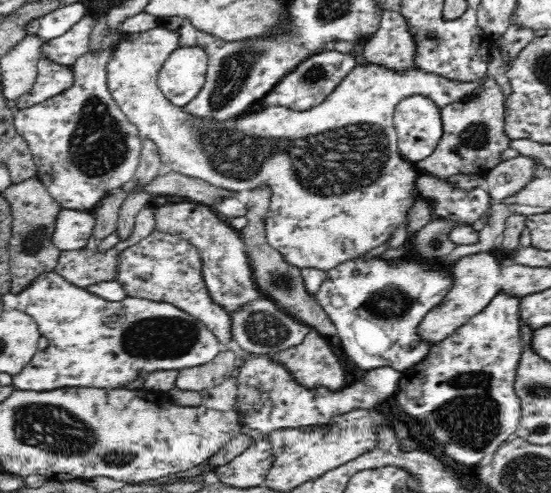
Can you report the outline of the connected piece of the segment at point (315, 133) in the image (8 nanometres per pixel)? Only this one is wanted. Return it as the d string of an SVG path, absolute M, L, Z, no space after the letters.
M158 25L149 31L137 34L123 35L119 42L114 47L114 51L105 65L105 73L107 74L107 87L121 108L121 111L129 118L129 121L137 126L139 137L149 138L155 142L158 153L161 156L161 161L164 169L170 169L178 174L185 174L190 178L198 178L215 187L231 190L234 192L243 191L243 189L253 189L269 186L271 199L269 199L269 211L266 213L265 235L269 245L276 249L283 259L289 265L294 265L299 269L303 267L311 267L316 270L329 271L341 263L361 258L367 251L379 247L389 239L389 235L401 225L407 222L407 213L413 207L413 202L418 198L415 184L417 182L420 171L414 163L405 160L400 154L398 148L398 135L392 121L393 113L397 107L397 103L405 97L412 95L424 95L432 99L440 108L448 106L450 103L465 101L466 98L472 96L472 92L481 85L481 81L485 76L472 82L457 82L441 75L430 74L421 68L409 68L402 72L389 70L387 66L378 66L377 64L357 64L338 84L331 95L323 100L323 103L315 107L307 109L307 111L293 111L288 107L269 106L256 108L237 119L225 119L225 121L216 121L215 119L203 119L195 117L185 111L183 106L177 107L173 105L158 88L157 78L164 61L180 47L180 37L173 31L168 31L163 25Z

